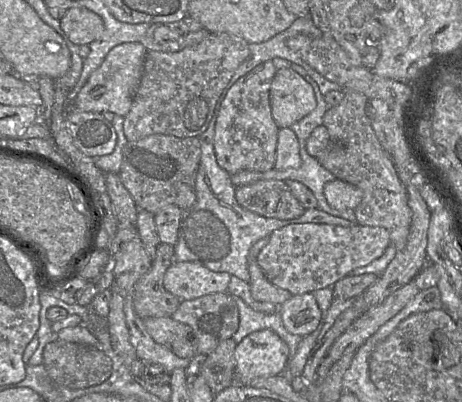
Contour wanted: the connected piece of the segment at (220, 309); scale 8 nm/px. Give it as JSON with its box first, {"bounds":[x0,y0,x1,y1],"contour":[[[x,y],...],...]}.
{"bounds":[171,292,239,358],"contour":[[[228,292],[181,301],[171,318],[192,328],[196,338],[197,358],[209,355],[221,341],[233,337],[239,327],[239,310],[233,296]]]}

